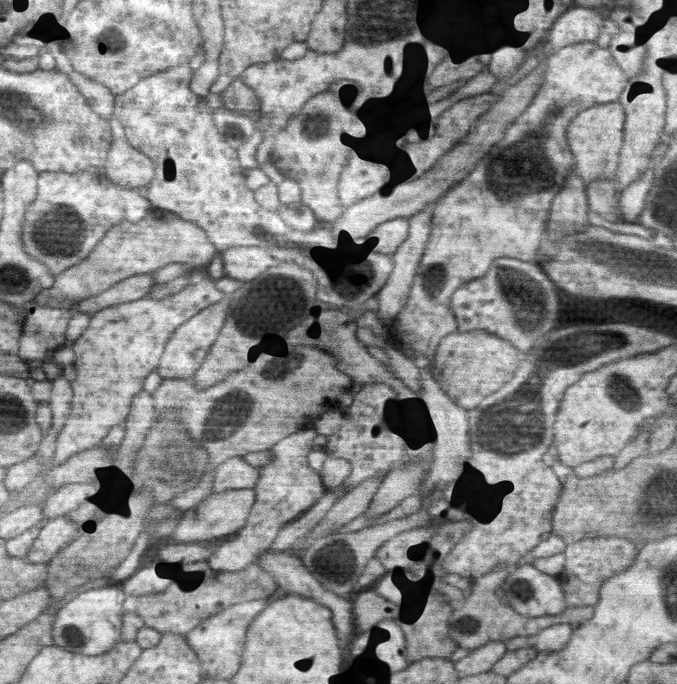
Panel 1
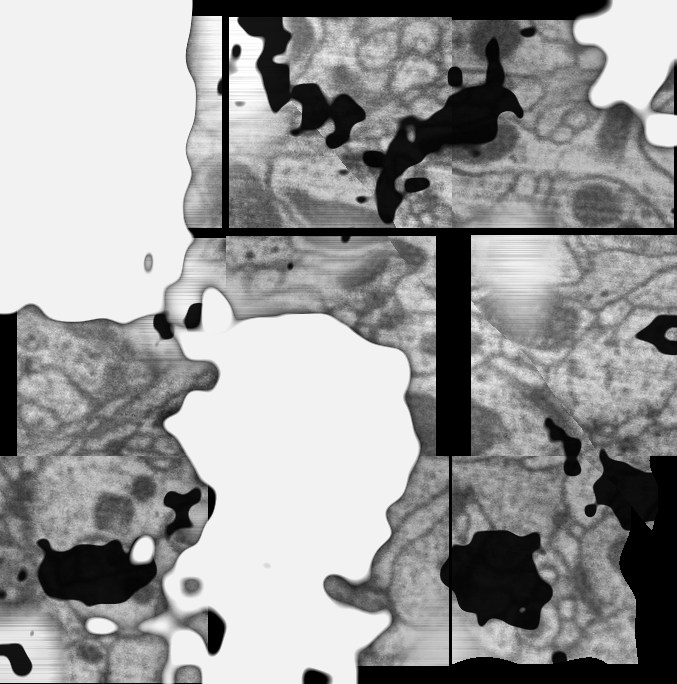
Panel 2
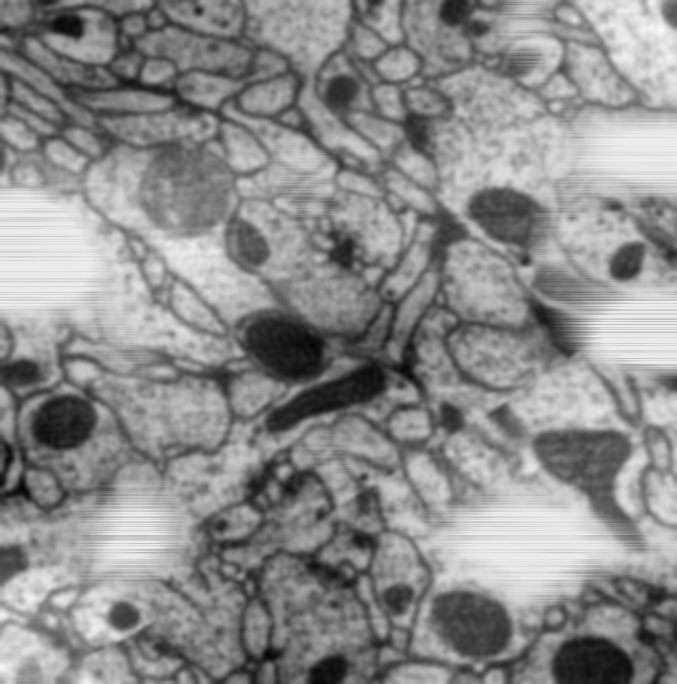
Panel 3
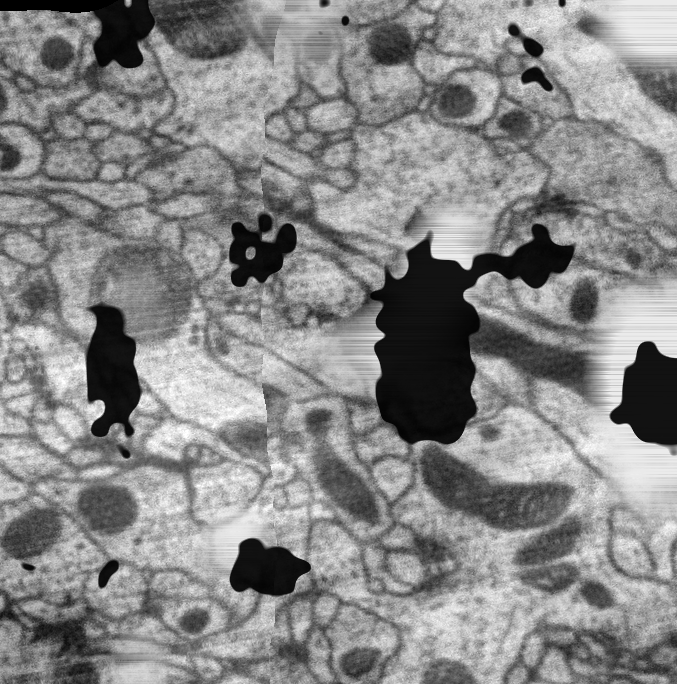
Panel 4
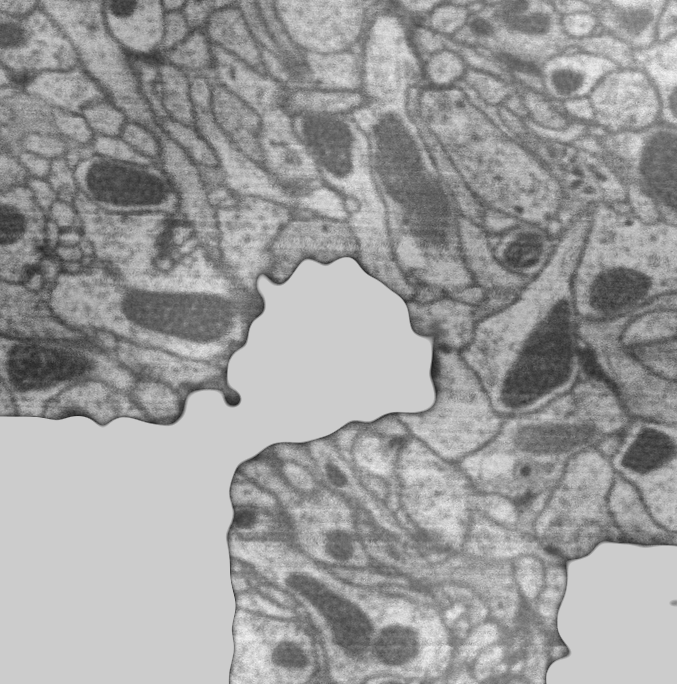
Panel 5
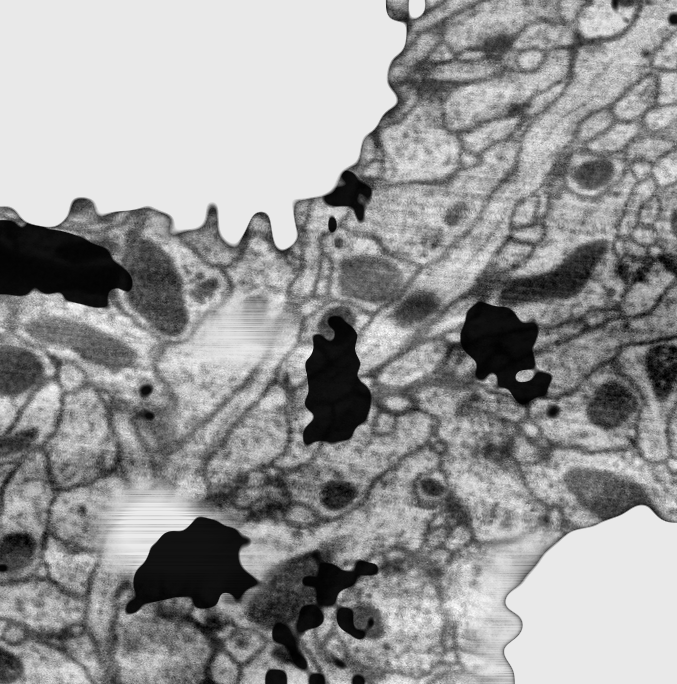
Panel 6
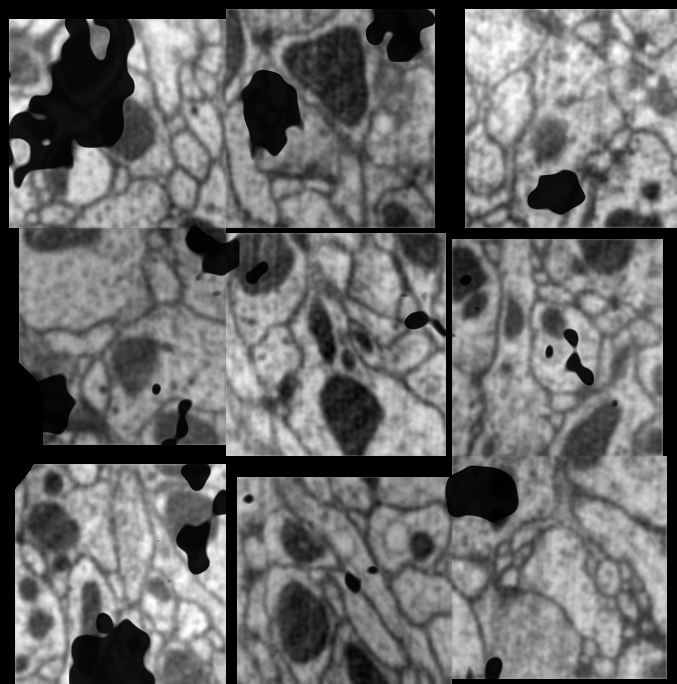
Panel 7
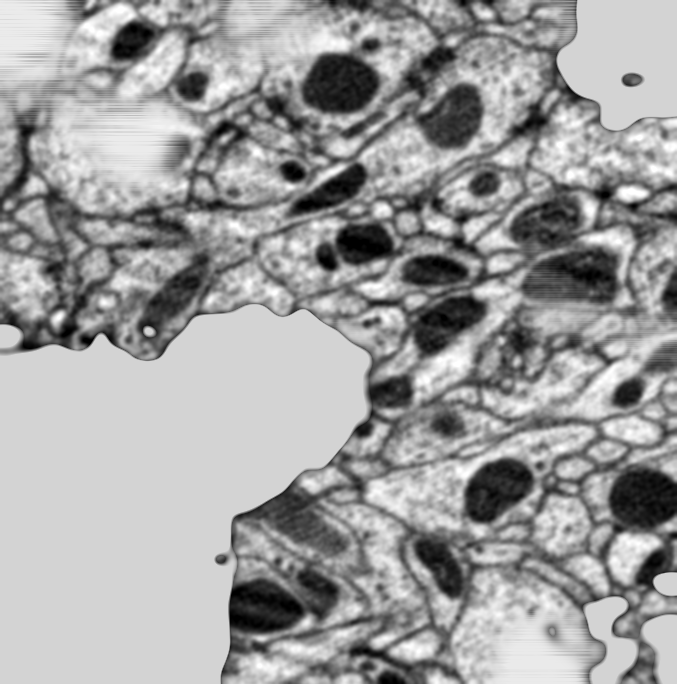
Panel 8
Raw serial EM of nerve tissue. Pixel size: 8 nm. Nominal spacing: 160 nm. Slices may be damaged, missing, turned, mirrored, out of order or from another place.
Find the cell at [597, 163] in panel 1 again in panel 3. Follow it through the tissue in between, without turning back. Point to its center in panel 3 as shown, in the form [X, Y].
[665, 499]

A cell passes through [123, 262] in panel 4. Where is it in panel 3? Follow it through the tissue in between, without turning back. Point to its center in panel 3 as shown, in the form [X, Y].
[181, 200]

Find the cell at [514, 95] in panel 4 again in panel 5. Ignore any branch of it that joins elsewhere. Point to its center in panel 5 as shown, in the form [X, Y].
[625, 100]

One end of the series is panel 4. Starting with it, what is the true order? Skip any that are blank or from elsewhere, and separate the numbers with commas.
4, 3, 1, 6, 5, 2, 8, 7

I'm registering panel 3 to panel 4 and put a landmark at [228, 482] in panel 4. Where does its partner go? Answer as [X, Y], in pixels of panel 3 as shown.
[254, 387]

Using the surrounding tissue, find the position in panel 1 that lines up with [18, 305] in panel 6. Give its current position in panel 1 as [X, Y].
[666, 284]

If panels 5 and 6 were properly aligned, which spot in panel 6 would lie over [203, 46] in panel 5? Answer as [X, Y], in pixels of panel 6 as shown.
[529, 23]

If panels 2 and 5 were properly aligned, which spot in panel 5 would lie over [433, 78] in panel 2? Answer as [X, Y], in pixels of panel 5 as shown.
[176, 127]

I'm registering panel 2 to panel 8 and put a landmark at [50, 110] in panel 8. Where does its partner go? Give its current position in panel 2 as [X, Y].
[36, 557]

